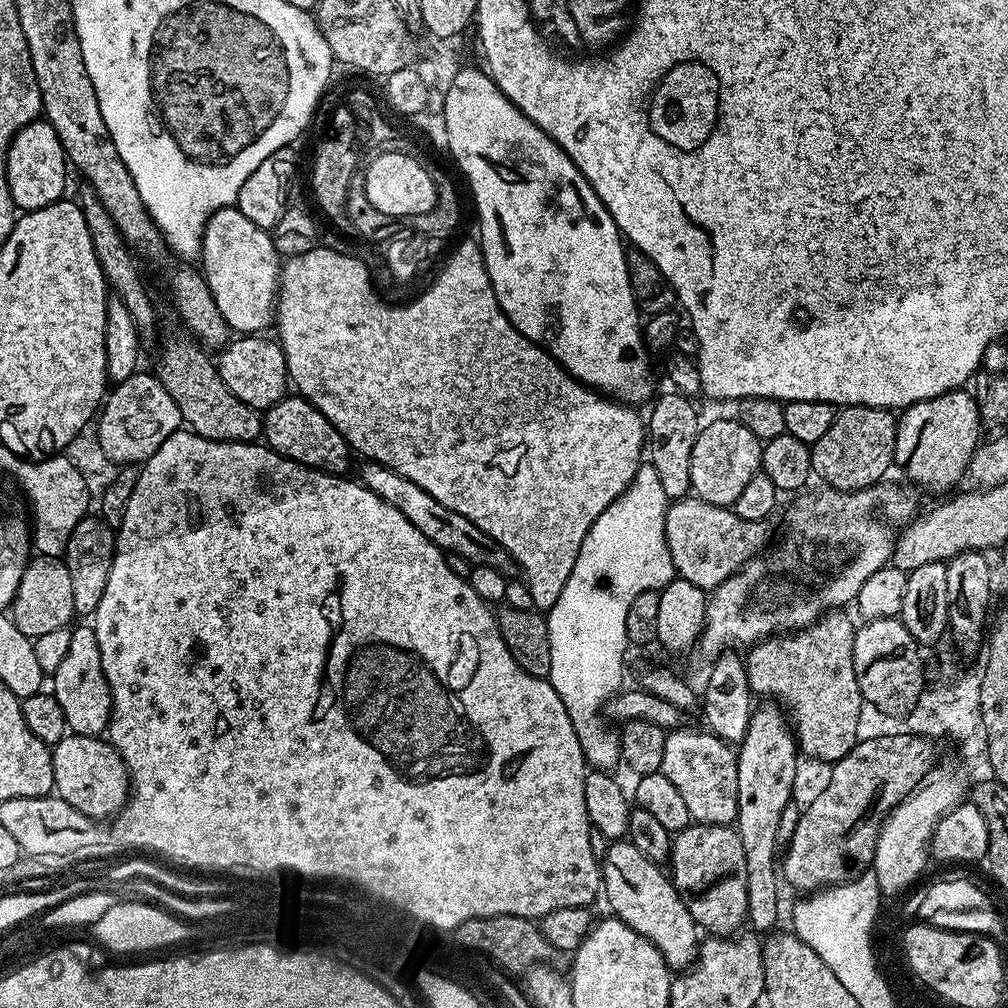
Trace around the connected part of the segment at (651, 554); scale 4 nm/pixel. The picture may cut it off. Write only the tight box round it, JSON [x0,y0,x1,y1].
[546,462,677,770]

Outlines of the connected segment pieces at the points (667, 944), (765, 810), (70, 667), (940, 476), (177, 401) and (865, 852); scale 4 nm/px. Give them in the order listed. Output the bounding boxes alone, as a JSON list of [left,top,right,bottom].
[[602,838,702,970],[734,702,798,934],[50,626,112,737],[895,390,982,492],[154,335,264,444],[782,733,937,894]]

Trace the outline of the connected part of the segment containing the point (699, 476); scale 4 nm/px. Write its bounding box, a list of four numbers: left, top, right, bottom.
[690,418,762,508]

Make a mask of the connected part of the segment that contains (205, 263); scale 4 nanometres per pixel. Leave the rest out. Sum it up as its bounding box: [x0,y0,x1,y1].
[198,206,282,334]

